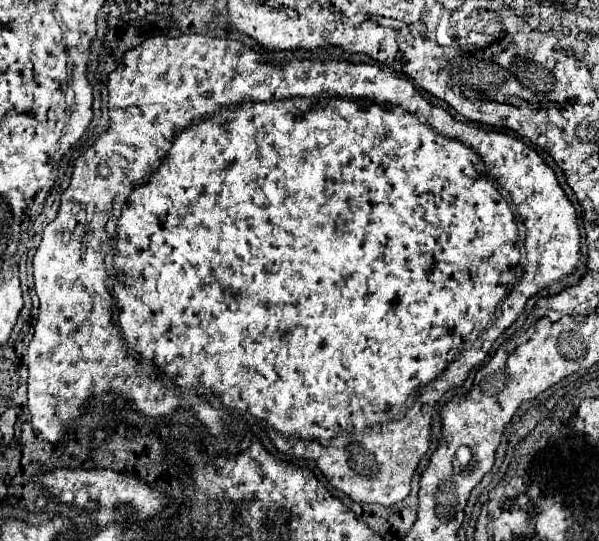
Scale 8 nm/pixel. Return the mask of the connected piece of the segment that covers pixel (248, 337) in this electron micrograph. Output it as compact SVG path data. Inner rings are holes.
M188 33L188 35L180 35L180 37L164 37L164 35L158 35L158 37L150 37L150 39L146 39L146 41L144 41L144 43L142 43L142 45L138 45L138 47L134 47L134 49L130 49L130 51L126 51L126 53L124 53L124 57L122 57L122 61L120 61L120 65L118 65L118 67L116 67L116 71L112 71L112 73L110 73L110 75L108 75L108 97L110 97L110 101L108 101L108 113L110 113L110 125L108 125L108 129L106 129L106 131L104 131L104 133L102 133L102 135L100 135L100 137L98 137L98 139L96 139L96 143L94 143L94 145L92 145L92 147L90 147L90 149L88 149L88 151L86 151L86 153L84 153L84 155L80 155L80 157L78 157L78 159L76 159L76 163L74 163L74 173L72 173L72 181L70 181L70 185L68 185L68 189L66 189L66 191L64 191L64 193L62 193L62 203L60 203L60 209L58 209L58 215L56 215L56 219L54 219L54 221L52 221L52 223L50 223L50 225L48 225L48 227L46 227L46 229L44 229L44 235L42 235L42 243L40 243L40 247L38 247L38 251L36 251L36 255L34 255L34 261L32 261L32 265L34 265L34 289L36 289L36 293L38 293L38 299L40 299L40 313L38 313L38 321L36 321L36 331L34 331L34 337L32 337L32 341L30 341L30 345L28 345L28 351L26 351L26 357L24 357L24 361L26 361L26 365L28 365L28 371L30 371L30 377L28 377L28 409L30 409L30 399L34 399L34 407L46 407L46 435L42 435L42 437L44 437L44 439L48 439L48 441L52 441L52 443L56 443L56 441L60 441L60 437L62 437L62 435L64 435L64 431L66 431L66 429L68 429L68 425L70 425L70 423L72 423L72 421L74 421L74 417L78 417L78 415L80 415L80 413L82 413L82 407L84 407L84 403L86 403L86 401L88 401L88 399L90 399L90 397L92 397L92 395L94 395L94 393L98 393L98 395L100 395L100 393L104 393L104 391L116 391L116 393L122 393L122 395L124 395L124 397L126 397L126 399L128 399L128 401L132 401L132 403L130 403L130 405L132 405L132 407L134 407L134 409L136 409L136 411L140 411L140 413L142 413L142 415L150 415L150 417L158 417L158 415L170 415L170 413L172 413L172 411L174 411L174 409L178 409L178 407L184 407L184 405L192 405L192 409L194 409L194 411L196 411L196 413L198 413L198 419L200 419L200 421L202 421L202 423L204 423L204 425L206 425L206 427L208 427L208 431L210 431L210 433L212 433L212 435L216 435L216 437L218 437L218 435L227 435L227 434L228 434L228 432L229 432L229 428L228 428L228 421L227 421L227 418L229 418L229 416L228 416L228 412L227 412L227 411L226 411L226 410L221 410L221 409L216 409L216 408L214 408L214 407L213 407L213 406L212 406L212 405L211 405L211 404L210 404L210 403L208 403L208 401L202 401L202 399L200 399L200 397L198 397L198 395L196 395L196 393L194 393L194 391L192 391L192 393L182 393L182 395L180 395L180 391L178 391L178 387L185 387L185 386L186 386L186 385L194 385L194 387L196 387L196 389L200 389L200 391L214 391L214 393L216 393L216 395L218 395L218 397L220 397L220 401L222 401L222 403L224 403L224 405L228 405L228 409L236 409L236 411L246 411L246 413L250 413L250 415L254 415L254 417L256 417L256 419L264 419L264 421L268 421L268 423L270 423L270 425L272 425L272 427L274 427L274 429L278 429L278 431L280 431L280 433L284 433L284 435L286 435L286 437L294 437L294 439L318 439L318 441L328 441L328 439L332 439L332 437L334 437L334 435L336 435L336 433L338 433L338 431L348 431L348 433L340 433L340 435L338 435L338 437L334 437L334 439L332 439L332 441L330 441L330 445L322 445L322 443L318 443L318 441L288 441L288 451L284 451L284 453L288 453L288 455L294 455L294 457L298 457L298 459L312 459L312 461L316 461L316 465L318 465L318 469L320 469L320 471L322 471L322 473L324 473L324 477L326 477L326 479L328 479L328 483L330 483L330 485L332 485L332 487L336 487L336 489L340 489L340 491L344 491L344 493L346 493L346 495L348 495L348 497L350 497L350 499L354 499L354 501L362 501L362 503L380 503L380 505L386 505L386 507L388 507L388 505L394 505L394 503L398 503L398 501L402 501L402 499L406 499L406 497L408 497L408 493L410 493L410 479L412 479L412 473L414 473L414 469L416 469L416 467L418 467L418 463L420 463L420 459L422 459L422 455L424 455L424 453L426 453L426 451L428 451L428 445L430 445L430 421L432 421L432 409L434 409L434 405L436 405L436 403L438 403L438 401L440 401L440 397L442 397L442 395L444 395L444 393L446 393L446 391L448 391L448 389L450 389L450 387L456 387L456 385L460 385L460 383L462 383L462 381L464 381L464 379L466 379L466 377L468 377L468 371L470 371L470 369L472 369L472 367L476 367L476 365L480 365L480 363L482 363L482 361L484 361L484 359L486 359L486 355L488 355L488 351L490 351L490 347L492 347L492 343L494 343L494 339L496 339L496 337L498 337L498 335L500 335L500 333L502 333L502 331L504 331L504 329L506 329L506 327L510 327L510 325L512 325L512 323L514 323L514 321L516 321L516 317L518 317L518 315L520 315L520 313L522 313L522 311L524 311L524 305L526 305L526 301L528 301L528 297L532 297L532 295L534 295L534 293L538 293L538 291L542 291L542 289L544 289L544 287L550 287L550 285L552 285L552 283L556 283L556 281L560 281L560 279L562 279L562 277L566 277L566 275L570 275L570 273L572 273L572 271L574 271L574 269L576 269L576 263L578 263L578 259L580 259L580 231L578 231L578 225L576 225L576 211L574 211L574 207L572 207L572 203L570 203L570 201L568 201L568 197L566 197L566 195L564 195L564 191L562 191L562 187L560 187L560 185L558 185L558 181L556 181L556 175L554 175L554 171L552 171L552 169L550 169L550 167L548 167L548 165L546 165L546 163L544 163L544 161L542 161L542 157L540 157L540 155L538 155L538 153L536 153L536 151L534 151L534 149L530 149L530 147L528 147L528 145L526 145L526 143L522 143L522 141L520 141L520 139L518 139L518 138L516 138L516 137L512 137L512 136L510 136L510 135L508 135L508 134L507 134L507 133L505 133L505 132L502 132L502 131L496 131L496 130L493 130L493 131L492 131L492 130L486 130L486 129L480 129L480 127L476 127L476 125L472 125L472 123L470 123L470 122L462 122L462 121L460 121L460 120L457 120L457 119L455 119L455 118L454 118L454 117L452 117L452 116L451 116L451 115L450 115L450 114L449 114L449 113L448 113L448 112L446 112L446 111L445 111L445 110L444 110L444 109L440 109L440 107L434 107L434 105L430 105L430 103L428 103L428 101L426 101L426 99L424 99L424 97L422 97L422 95L420 95L420 93L418 93L418 91L416 91L416 89L414 89L414 85L412 85L412 83L410 83L410 81L406 81L406 79L400 79L400 77L396 77L396 75L388 75L388 71L382 71L382 69L380 69L380 67L378 67L378 65L370 65L370 63L362 63L362 65L354 65L354 63L348 63L348 61L344 61L344 59L340 59L340 61L338 61L338 59L334 59L334 61L290 61L290 63L284 63L284 65L282 65L282 63L262 63L262 57L260 57L260 53L256 53L256 51L254 51L254 49L250 49L250 47L248 47L248 45L244 45L244 43L240 43L240 41L234 41L234 39L222 39L222 37L208 37L208 35L198 35L198 33ZM408 111L410 111L410 113L412 113L412 115L416 115L416 117L424 117L424 119L426 119L426 123L430 123L430 127L428 127L428 125L424 125L424 123L420 123L420 121L418 121L418 119L416 119L416 117L412 117L412 115L410 115L410 113L408 113ZM470 147L471 147L471 148L472 148L472 149L473 149L473 148L474 148L474 150L475 150L475 151L476 151L476 152L477 152L477 153L478 153L478 154L479 154L479 155L480 155L480 157L481 157L481 158L482 158L482 160L483 160L483 162L484 162L484 163L485 163L485 165L486 165L486 167L488 167L488 173L490 173L490 175L494 175L494 179L498 179L498 181L500 181L500 187L502 187L502 189L504 189L504 191L508 191L508 195L510 195L510 197L512 197L512 203L514 203L514 205L516 205L516 209L518 209L518 221L522 221L522 223L524 223L524 227L526 227L526 241L524 241L524 249L526 249L526 263L524 263L524 273L522 273L522 277L520 277L520 279L518 279L518 281L516 281L516 273L518 273L518 267L520 267L520 259L522 259L522 255L520 255L520 249L518 249L518 227L516 227L516 221L514 221L514 215L512 215L512 211L510 211L510 207L508 207L508 203L506 203L506 201L504 201L504 197L502 197L502 195L500 195L500 191L498 191L498 183L496 183L496 181L494 181L494 179L492 179L492 177L490 177L490 175L488 175L488 173L484 173L484 171L486 171L486 167L484 167L484 163L482 163L482 161L480 161L480 159L478 159L478 155L476 155L476 153L474 153L474 151L472 151L472 149L470 149ZM122 191L126 191L126 193L130 193L130 191L132 191L132 193L130 193L130 197L128 197L128 203L126 203L126 211L124 211L124 209L122 209L122 215L120 215L120 219L118 219L118 241L116 241L116 257L114 257L114 275L112 275L112 273L110 273L110 269L108 269L108 267L106 267L106 255L108 255L108 253L110 253L110 251L112 251L112 249L114 249L114 245L112 245L112 243L114 243L114 239L112 239L112 237L110 237L110 235L108 235L108 231L106 231L106 223L108 223L108 221L110 221L110 217L112 217L112 215L114 215L114 199L116 199L116 195L118 195L118 193L122 193ZM110 275L112 275L112 277L116 277L116 283L114 283L114 289L112 289L112 291L110 291L110 289L108 289L108 279L110 279ZM498 303L500 303L500 313L498 313L498 315L496 315L496 317L494 317L494 325L490 325L490 331L484 331L484 333L482 333L482 341L480 341L480 345L478 345L478 349L468 349L468 351L462 351L462 349L464 349L464 345L466 345L466 341L474 341L474 339L476 339L476 337L478 337L478 335L480 335L480 331L482 331L482 329L484 329L484 327L486 327L486 325L488 325L488 323L490 323L490 319L492 319L492 315L494 315L494 311L496 311L496 305L498 305ZM112 307L114 307L114 309L116 309L116 319L118 319L118 325L120 325L120 329L122 329L122 335L124 335L124 339L122 339L122 335L118 335L118 325L114 325L114 313L112 313ZM138 357L140 357L140 359L146 359L146 361L152 361L152 363L154 363L154 365L156 365L156 367L154 367L154 365L144 365L144 363L142 363L142 361L140 361L140 359L138 359ZM420 387L422 387L422 391L420 391L420 393L418 393L418 397L416 397L416 401L414 401L414 403L412 403L412 405L410 405L410 407L408 407L408 409L406 409L406 405L408 405L408 401L410 401L410 399L412 399L412 397L414 397L414 393L416 393L416 391L418 391L418 389L420 389Z

